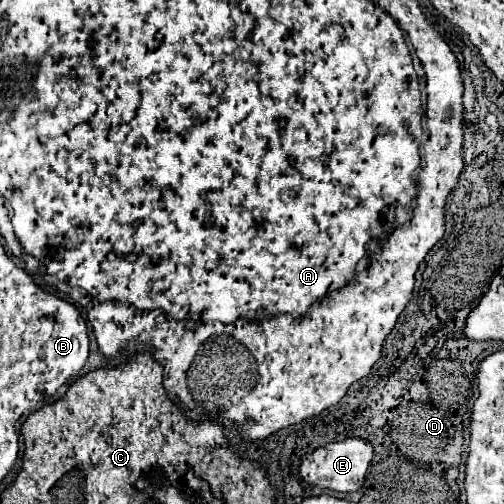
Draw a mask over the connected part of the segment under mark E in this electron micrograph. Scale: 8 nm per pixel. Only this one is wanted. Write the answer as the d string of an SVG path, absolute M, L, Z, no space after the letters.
M348 438L344 442L332 442L314 452L302 456L300 462L300 476L308 484L316 484L334 492L356 492L364 484L366 470L372 460L372 446L362 438Z

